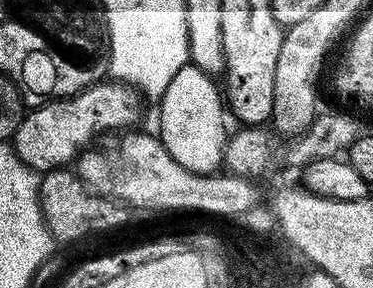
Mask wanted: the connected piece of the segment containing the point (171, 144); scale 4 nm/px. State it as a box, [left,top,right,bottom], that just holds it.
[157,65,229,176]

